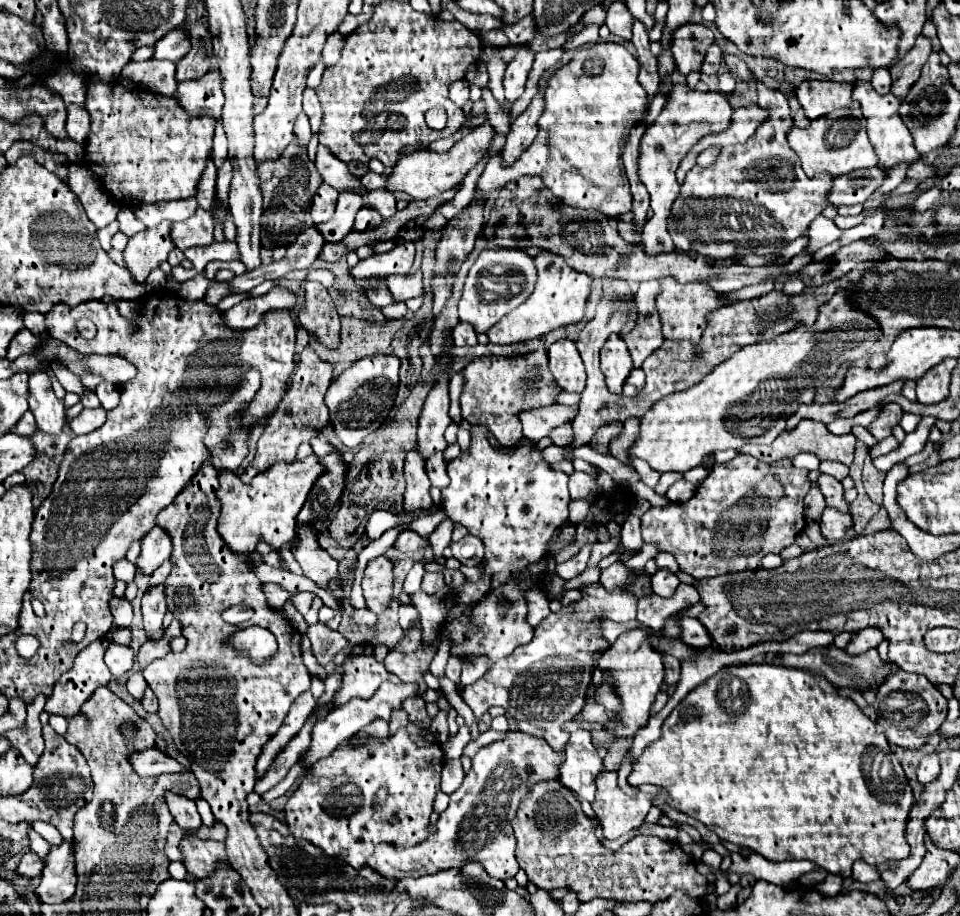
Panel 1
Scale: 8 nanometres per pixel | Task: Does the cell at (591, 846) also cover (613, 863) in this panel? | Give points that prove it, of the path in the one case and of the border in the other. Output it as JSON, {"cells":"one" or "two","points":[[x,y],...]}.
{"cells":"one","points":[[608,854]]}

